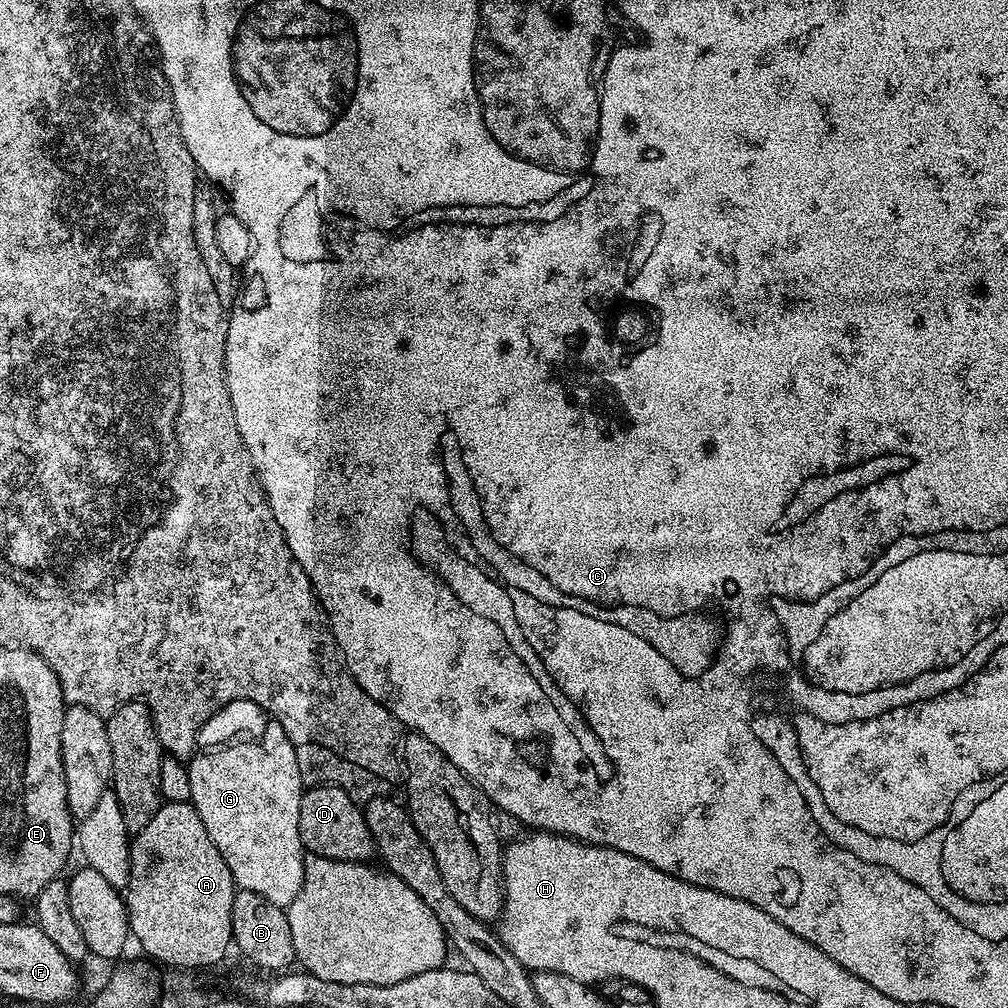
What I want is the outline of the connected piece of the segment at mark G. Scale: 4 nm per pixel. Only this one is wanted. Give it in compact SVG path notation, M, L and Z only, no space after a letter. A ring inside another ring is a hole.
M269 722L265 734L248 744L232 742L227 746L213 747L201 751L187 761L190 778L190 803L196 809L210 842L218 846L218 854L230 866L230 874L237 889L254 894L262 894L266 902L287 906L294 902L304 881L306 849L298 830L298 814L306 786L298 774L296 745L282 730L282 726Z

